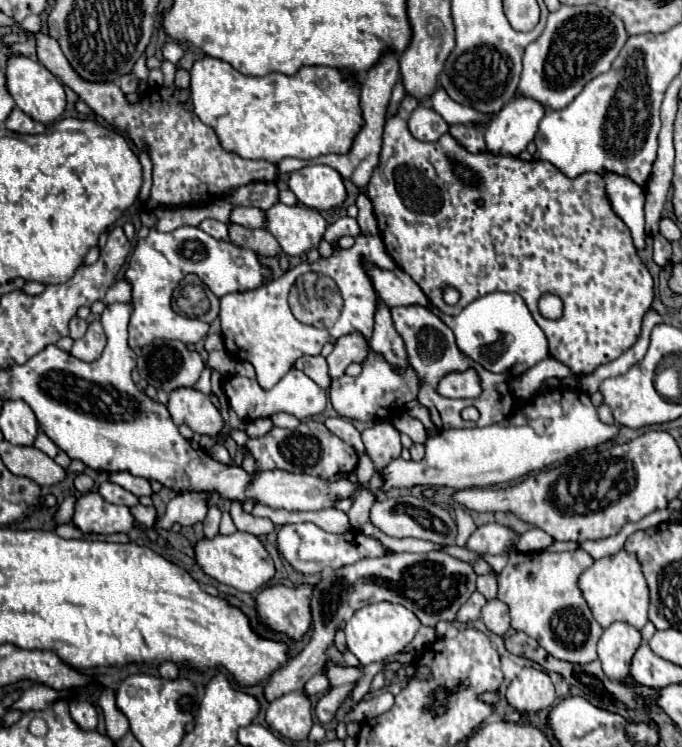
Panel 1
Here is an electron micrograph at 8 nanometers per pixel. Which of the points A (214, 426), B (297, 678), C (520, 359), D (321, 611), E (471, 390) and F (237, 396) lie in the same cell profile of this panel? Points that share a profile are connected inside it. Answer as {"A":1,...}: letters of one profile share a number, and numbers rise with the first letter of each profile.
{"A":1,"B":2,"C":3,"D":2,"E":4,"F":5}

